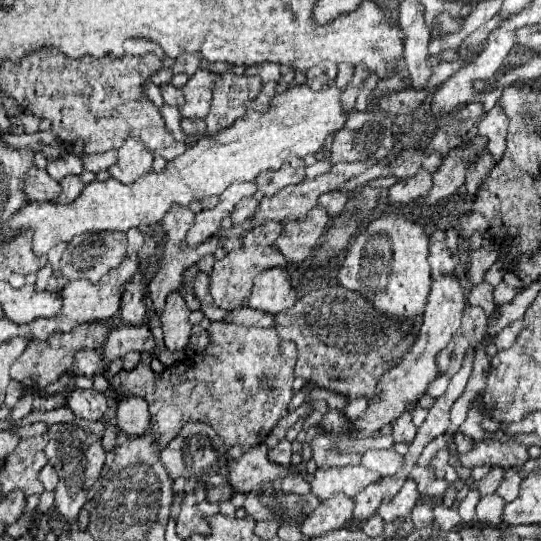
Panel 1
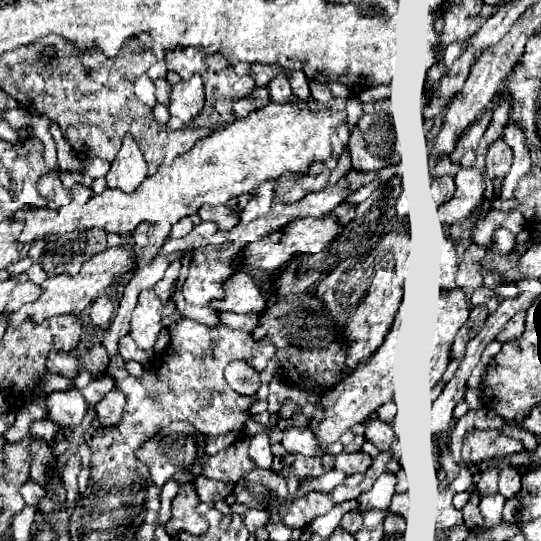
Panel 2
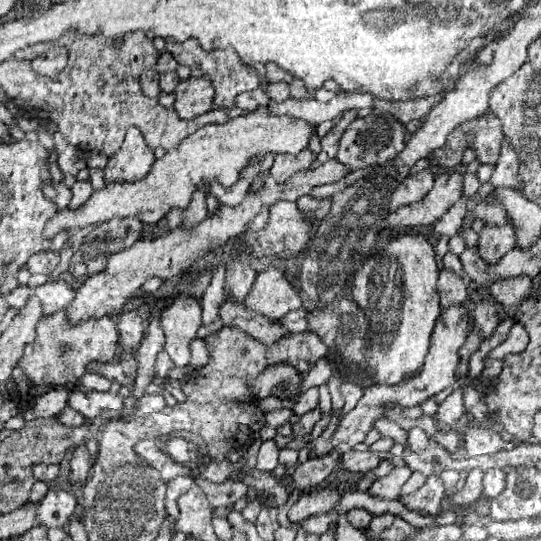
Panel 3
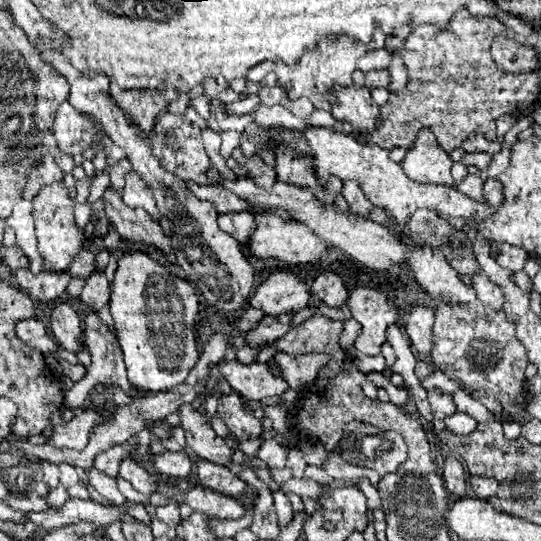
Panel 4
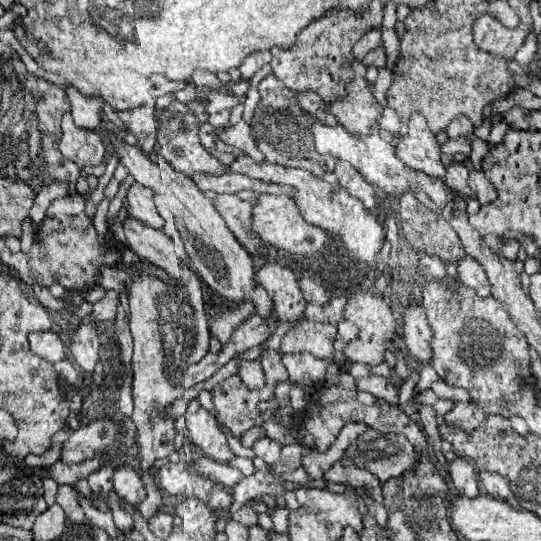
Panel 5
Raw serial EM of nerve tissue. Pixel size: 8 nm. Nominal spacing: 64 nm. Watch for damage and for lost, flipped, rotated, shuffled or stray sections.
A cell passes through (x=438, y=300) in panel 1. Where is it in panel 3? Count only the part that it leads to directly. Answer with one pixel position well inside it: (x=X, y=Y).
(x=438, y=370)

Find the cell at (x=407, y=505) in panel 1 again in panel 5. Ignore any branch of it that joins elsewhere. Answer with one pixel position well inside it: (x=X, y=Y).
(x=129, y=484)

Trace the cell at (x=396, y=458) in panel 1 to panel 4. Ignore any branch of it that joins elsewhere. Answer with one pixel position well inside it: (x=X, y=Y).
(x=173, y=464)

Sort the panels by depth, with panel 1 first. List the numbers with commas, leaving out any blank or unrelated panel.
1, 2, 3, 4, 5

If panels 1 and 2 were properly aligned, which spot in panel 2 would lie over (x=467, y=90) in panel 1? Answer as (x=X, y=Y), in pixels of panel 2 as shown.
(x=484, y=87)

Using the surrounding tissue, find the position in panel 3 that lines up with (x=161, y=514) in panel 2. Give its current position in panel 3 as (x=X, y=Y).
(x=170, y=511)

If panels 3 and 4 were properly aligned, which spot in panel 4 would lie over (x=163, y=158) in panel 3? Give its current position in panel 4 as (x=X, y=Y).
(x=391, y=162)

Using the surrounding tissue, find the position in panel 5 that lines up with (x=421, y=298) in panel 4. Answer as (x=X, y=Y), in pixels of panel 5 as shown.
(x=411, y=293)

